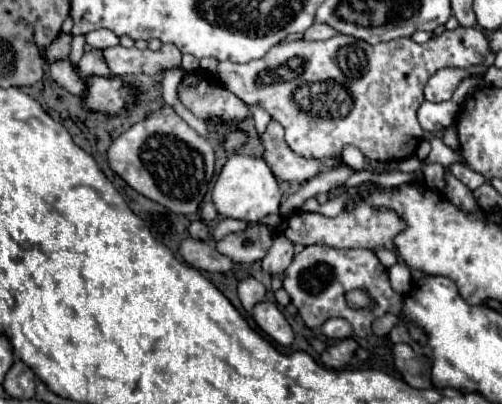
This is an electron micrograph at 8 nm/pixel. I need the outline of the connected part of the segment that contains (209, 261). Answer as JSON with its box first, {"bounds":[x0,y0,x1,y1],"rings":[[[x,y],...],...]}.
{"bounds":[180,239,234,273],"rings":[[[184,239],[180,243],[180,255],[188,265],[202,271],[210,271],[210,273],[226,273],[234,267],[234,261],[222,255],[212,241]]]}

